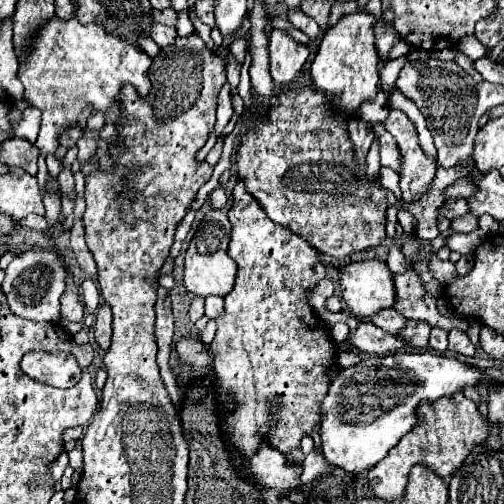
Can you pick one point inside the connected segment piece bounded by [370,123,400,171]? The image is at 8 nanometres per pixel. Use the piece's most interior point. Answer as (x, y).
(388, 155)

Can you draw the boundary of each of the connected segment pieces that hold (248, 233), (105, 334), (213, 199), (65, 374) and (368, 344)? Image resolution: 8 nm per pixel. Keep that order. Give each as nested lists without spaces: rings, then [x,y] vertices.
[[[238,181],[238,185],[234,187],[232,195],[234,195],[234,205],[228,211],[228,219],[232,223],[232,239],[230,239],[228,255],[238,263],[238,275],[236,275],[234,289],[224,297],[224,313],[222,313],[222,317],[216,319],[218,331],[216,331],[216,337],[214,337],[214,341],[212,341],[210,349],[208,349],[212,353],[212,357],[214,357],[214,371],[216,371],[216,383],[218,383],[216,385],[216,393],[220,395],[220,401],[234,401],[234,411],[224,415],[226,417],[224,419],[224,423],[226,423],[224,427],[226,427],[226,437],[228,437],[230,445],[234,447],[234,451],[238,451],[238,455],[242,459],[250,461],[262,443],[270,443],[274,449],[278,449],[282,455],[288,457],[296,449],[300,449],[300,439],[304,435],[312,435],[312,431],[316,427],[320,427],[320,419],[322,419],[322,415],[320,415],[320,403],[326,397],[326,391],[328,391],[328,387],[332,383],[332,377],[336,373],[340,373],[340,367],[336,363],[336,341],[330,337],[326,323],[320,321],[318,315],[316,315],[316,311],[310,307],[308,293],[306,293],[306,289],[318,285],[318,281],[322,281],[326,277],[326,267],[320,261],[318,251],[314,247],[310,247],[308,241],[304,241],[298,233],[292,233],[288,227],[282,227],[282,225],[274,223],[272,219],[268,219],[268,215],[260,207],[260,203],[246,191],[244,181]]]
[[[102,303],[98,307],[96,321],[94,321],[94,337],[100,345],[100,349],[108,351],[108,347],[112,343],[112,307],[108,303]]]
[[[219,186],[210,195],[210,202],[213,208],[222,210],[227,204],[228,198],[223,187]]]
[[[26,353],[20,367],[32,379],[40,379],[54,387],[72,387],[78,383],[78,363],[74,355],[48,355],[48,353]]]
[[[370,321],[360,323],[356,333],[350,337],[352,347],[366,351],[366,353],[396,353],[402,351],[402,347],[408,347],[408,341],[402,339],[400,335],[392,335],[380,327],[376,327]]]

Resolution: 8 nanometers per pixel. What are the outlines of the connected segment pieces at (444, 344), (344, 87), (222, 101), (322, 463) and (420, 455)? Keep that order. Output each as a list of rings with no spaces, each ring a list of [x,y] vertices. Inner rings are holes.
[[[434,327],[432,329],[432,333],[430,333],[430,343],[428,343],[428,347],[432,347],[432,349],[436,349],[436,351],[446,351],[448,349],[448,331],[444,331],[444,329],[440,329],[440,327]]]
[[[364,11],[344,15],[334,27],[330,27],[324,33],[318,53],[310,67],[312,83],[318,89],[324,89],[324,95],[332,101],[332,109],[336,113],[342,113],[346,121],[350,121],[350,117],[358,117],[360,105],[364,101],[374,101],[378,93],[380,77],[376,65],[380,63],[380,57],[376,55],[374,47],[374,31],[372,31],[374,23],[376,17]]]
[[[226,82],[220,90],[220,93],[218,94],[216,107],[216,122],[214,125],[214,132],[217,137],[220,136],[224,127],[228,124],[233,115],[230,92],[231,87]]]
[[[314,448],[302,463],[301,483],[312,482],[324,473],[331,473],[334,467]]]
[[[462,393],[452,395],[452,399],[438,399],[436,403],[424,403],[420,407],[420,427],[404,435],[392,451],[368,473],[370,489],[378,499],[388,503],[398,501],[408,487],[408,473],[412,465],[426,465],[442,479],[450,479],[474,447],[482,445],[488,437],[488,421],[480,415],[474,401],[466,399]],[[454,399],[454,401],[452,401]]]

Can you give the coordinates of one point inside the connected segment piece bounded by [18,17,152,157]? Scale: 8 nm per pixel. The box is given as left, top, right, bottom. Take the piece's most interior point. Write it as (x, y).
(72, 66)

